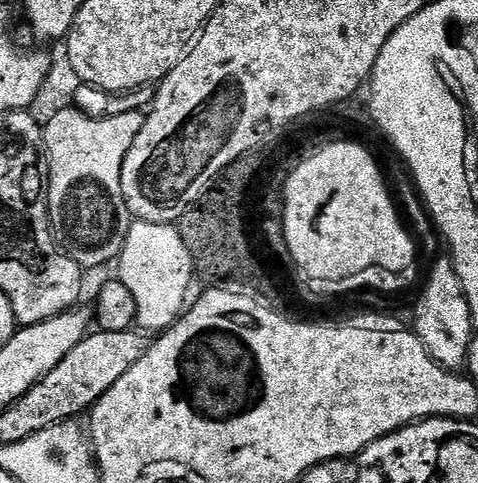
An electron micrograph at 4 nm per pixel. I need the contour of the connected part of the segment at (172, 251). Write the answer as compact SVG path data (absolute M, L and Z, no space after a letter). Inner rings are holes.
M134 222L125 238L116 267L121 283L127 285L127 289L131 289L131 297L135 297L136 326L145 333L170 330L186 310L189 282L195 276L193 254L180 230L173 223Z

